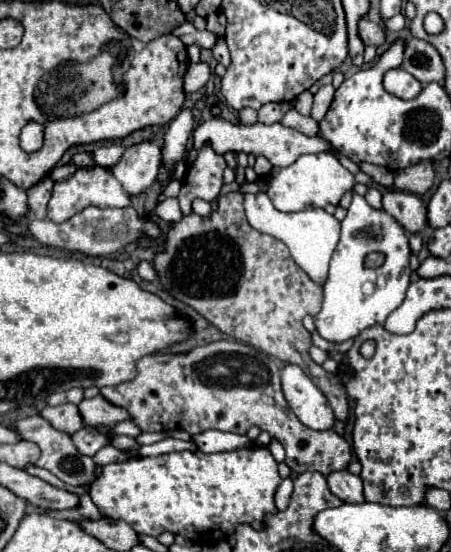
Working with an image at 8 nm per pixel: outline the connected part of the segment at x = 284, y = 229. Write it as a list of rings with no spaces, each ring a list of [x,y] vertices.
[[[264,192],[244,194],[244,210],[246,210],[246,218],[254,230],[282,240],[288,246],[294,262],[314,282],[318,282],[318,284],[324,282],[324,278],[328,274],[328,262],[330,262],[330,258],[336,250],[338,238],[340,238],[340,222],[332,214],[328,214],[322,208],[304,210],[304,212],[278,212]]]

